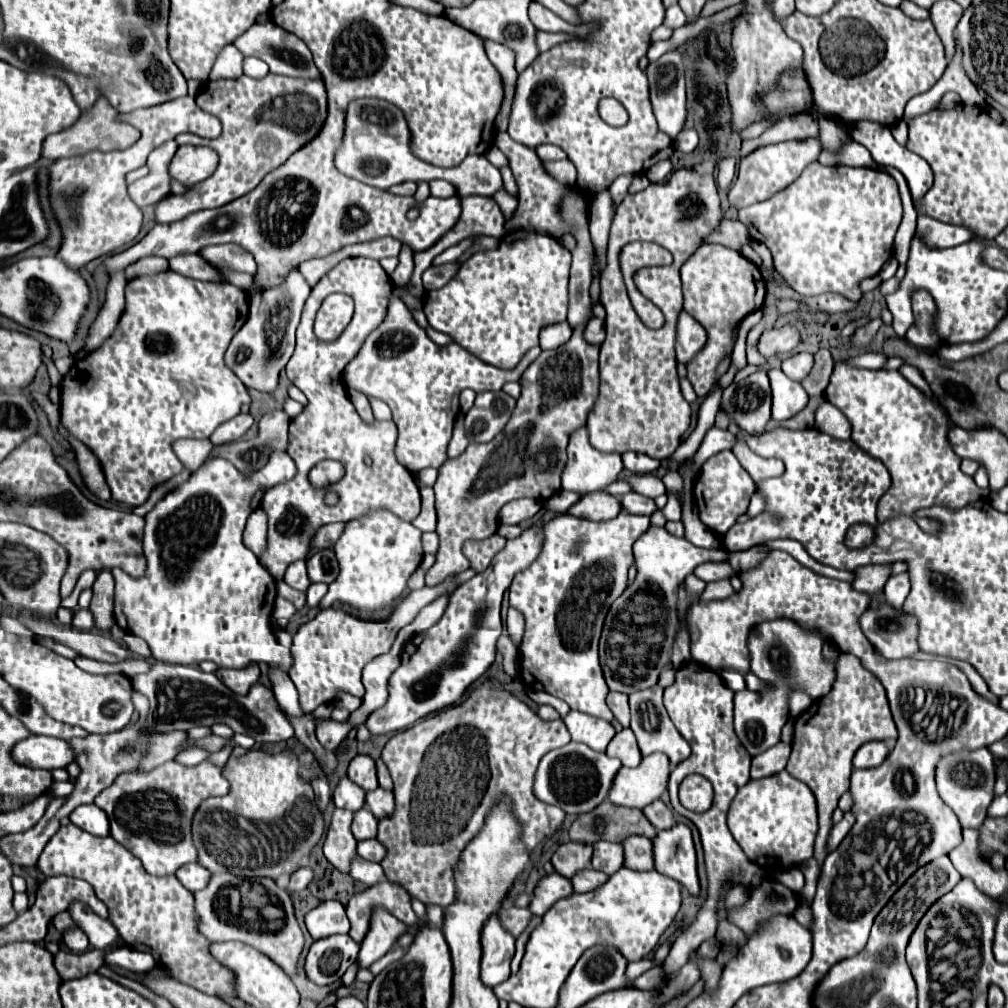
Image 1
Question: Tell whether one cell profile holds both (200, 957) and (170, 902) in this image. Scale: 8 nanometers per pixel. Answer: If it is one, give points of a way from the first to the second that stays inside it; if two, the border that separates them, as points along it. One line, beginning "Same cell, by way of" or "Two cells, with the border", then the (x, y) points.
Same cell, by way of (177, 915)

